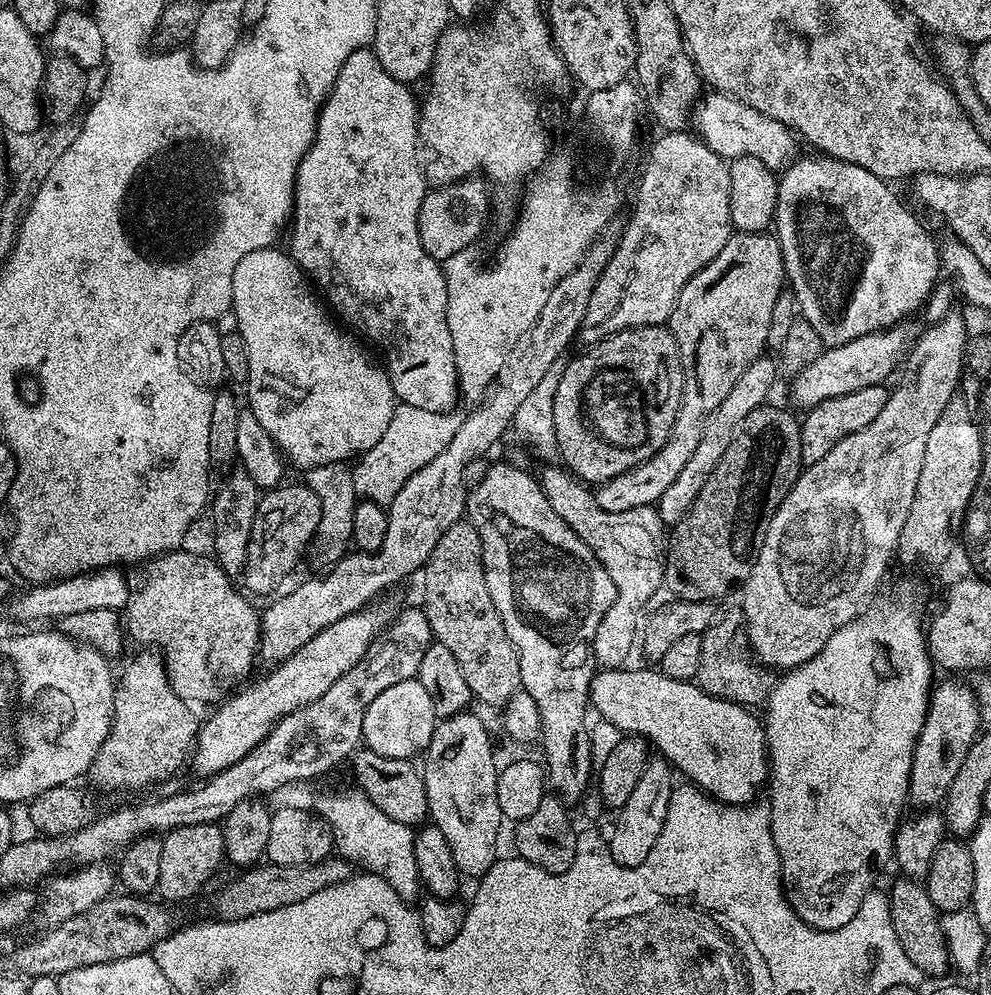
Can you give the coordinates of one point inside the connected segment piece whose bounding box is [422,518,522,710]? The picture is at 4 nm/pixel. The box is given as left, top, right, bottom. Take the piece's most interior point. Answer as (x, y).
(457, 603)

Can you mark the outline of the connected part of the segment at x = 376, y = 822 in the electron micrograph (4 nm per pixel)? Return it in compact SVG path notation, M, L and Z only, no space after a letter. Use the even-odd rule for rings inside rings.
M351 790L352 792L324 792L316 800L315 811L326 821L332 831L332 847L335 855L341 860L348 861L353 866L361 864L365 873L373 876L382 877L388 885L396 891L404 900L409 902L415 901L416 895L421 895L422 885L418 878L418 862L414 862L414 832L411 827L402 822L394 822L394 818L382 814L382 810L378 806L374 806L374 802L370 802L370 798L366 798L366 794L359 790Z

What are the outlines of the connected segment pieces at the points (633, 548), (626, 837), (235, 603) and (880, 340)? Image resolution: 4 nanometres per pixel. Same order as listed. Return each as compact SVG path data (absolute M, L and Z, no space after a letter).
M554 466L546 467L548 469L542 474L539 473L538 479L540 489L546 494L550 506L554 506L554 514L558 514L558 518L562 518L566 526L570 526L570 530L574 530L574 534L578 534L578 538L582 538L586 546L590 546L598 562L602 562L606 574L610 574L610 582L614 582L616 587L616 608L628 608L628 616L639 617L643 613L643 608L651 602L652 595L664 584L665 557L662 555L662 521L659 512L655 507L651 507L622 510L622 514L610 514L610 510L602 510L602 506L598 506L591 487L585 486L563 467L550 467Z
M649 759L646 770L642 770L642 778L638 778L630 798L615 813L616 825L612 828L612 836L610 832L607 837L608 849L614 862L623 864L625 868L633 868L650 858L650 850L654 850L658 834L662 834L662 826L666 822L674 787L672 776L674 777L674 772L667 760Z
M173 550L147 561L148 577L141 582L137 592L135 589L129 595L122 620L131 639L133 636L140 646L151 646L164 661L168 681L178 698L185 702L201 700L208 704L211 700L221 699L220 687L223 684L242 679L251 670L252 663L257 663L260 612L252 609L247 600L249 597L243 591L236 592L233 581L211 555L199 556L196 552L184 551Z
M908 326L862 334L862 338L854 338L845 344L825 347L812 364L791 377L793 402L801 410L807 410L830 398L842 398L842 394L854 394L854 390L866 390L866 386L884 384L887 376L903 365L914 343L914 333L904 327Z

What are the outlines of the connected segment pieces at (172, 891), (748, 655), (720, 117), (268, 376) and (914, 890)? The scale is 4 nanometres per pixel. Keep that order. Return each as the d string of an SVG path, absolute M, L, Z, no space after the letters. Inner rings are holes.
M219 823L182 826L162 836L162 862L158 870L158 896L164 900L188 900L204 888L224 859L224 829Z
M739 611L729 616L721 615L715 623L700 636L702 642L702 662L698 662L695 683L705 692L720 700L732 700L745 706L763 705L772 693L774 676L765 665L756 659L751 644L748 643L746 625Z
M712 90L701 99L694 109L694 128L704 144L714 150L714 154L729 162L738 158L758 158L762 166L779 174L798 156L796 133L780 122L774 122L774 118L746 106L746 102L724 92Z
M279 247L259 248L250 254L246 254L242 258L242 262L238 262L238 266L234 266L234 278L232 279L232 307L231 311L236 315L236 331L240 333L242 342L246 342L246 350L250 354L250 370L246 387L248 387L247 407L252 410L254 417L262 424L262 427L270 438L276 443L277 447L289 461L291 459L300 467L300 470L322 466L324 463L338 463L340 461L348 462L353 458L359 457L360 453L370 450L370 446L376 445L382 438L382 433L386 431L386 426L390 426L390 418L396 412L398 403L392 383L388 377L387 371L383 367L380 368L372 361L372 356L359 344L361 341L355 335L349 334L333 317L330 315L329 309L316 301L317 293L310 287L309 281L301 272L295 260L287 251L281 250Z
M899 877L896 880L891 890L888 890L887 897L891 922L894 925L894 932L902 942L902 950L905 951L906 958L909 958L923 975L940 976L952 964L943 923L939 918L940 913L930 901L925 885L908 877Z

